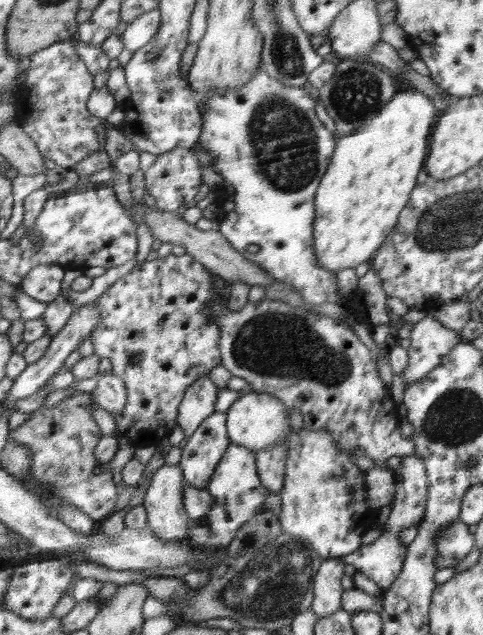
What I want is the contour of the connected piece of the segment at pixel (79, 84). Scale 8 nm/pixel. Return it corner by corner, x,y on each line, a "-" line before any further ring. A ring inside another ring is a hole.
72,40
38,51
26,63
25,84
16,95
17,125
31,137
42,153
61,167
71,169
78,161
105,147
105,118
94,116
87,107
94,76
77,54

